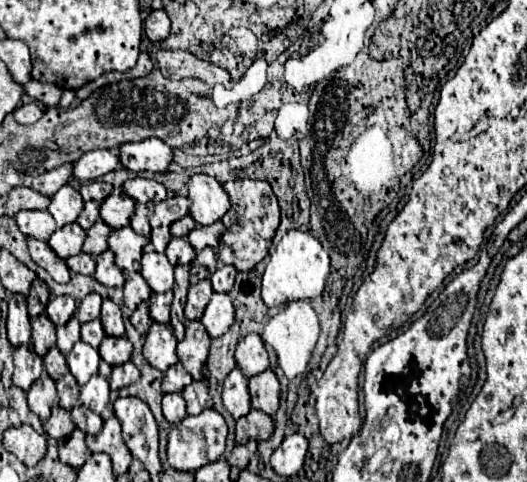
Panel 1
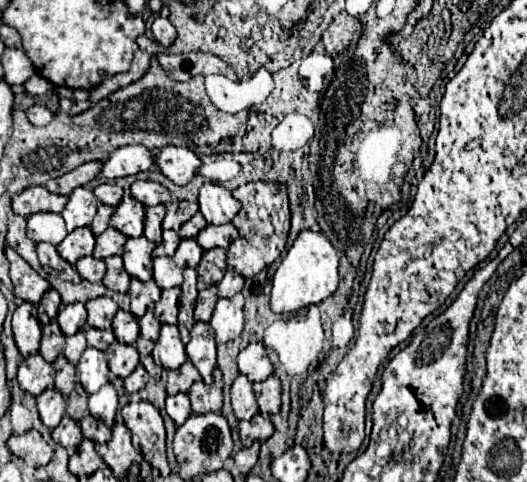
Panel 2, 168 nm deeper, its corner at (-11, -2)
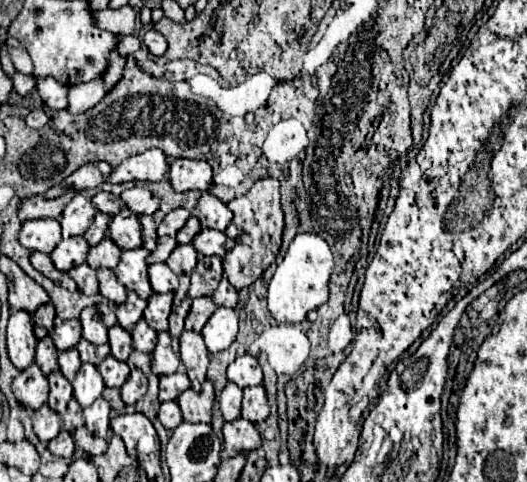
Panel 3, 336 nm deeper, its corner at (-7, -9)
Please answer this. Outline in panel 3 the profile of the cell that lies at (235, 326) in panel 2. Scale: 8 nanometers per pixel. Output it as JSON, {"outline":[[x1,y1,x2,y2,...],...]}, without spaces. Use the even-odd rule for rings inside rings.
{"outline":[[217,308,201,330,209,352,221,352,229,348,237,336,237,314,231,308]]}

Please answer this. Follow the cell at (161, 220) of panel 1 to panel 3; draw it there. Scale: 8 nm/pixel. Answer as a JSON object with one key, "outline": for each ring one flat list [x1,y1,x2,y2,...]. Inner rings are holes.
{"outline":[[175,208,175,210,171,210,171,212,163,218,163,222,159,224,157,234,159,234,159,236,167,236,167,234,175,236,175,234,185,226,187,212,189,212,189,210,185,210,185,208]]}

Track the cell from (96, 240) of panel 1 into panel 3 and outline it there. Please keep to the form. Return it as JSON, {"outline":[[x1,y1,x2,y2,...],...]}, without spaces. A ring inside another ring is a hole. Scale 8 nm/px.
{"outline":[[103,238,103,242,99,242,97,246,93,246,87,254,87,264,91,268,115,268,119,264,119,256,121,256,121,248,111,240,111,238]]}

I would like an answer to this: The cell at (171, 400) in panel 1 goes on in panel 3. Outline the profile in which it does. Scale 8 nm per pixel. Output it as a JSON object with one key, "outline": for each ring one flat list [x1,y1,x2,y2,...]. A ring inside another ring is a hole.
{"outline":[[163,402,161,408,159,408,159,422,161,422,167,430,175,430,175,428,183,422,179,404,177,404,177,402]]}

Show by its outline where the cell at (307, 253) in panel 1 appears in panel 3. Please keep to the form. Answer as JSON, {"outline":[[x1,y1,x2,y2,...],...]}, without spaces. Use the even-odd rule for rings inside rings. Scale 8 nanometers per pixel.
{"outline":[[315,232,297,234,289,244,283,262,277,266,275,276,269,282,269,312,279,322,303,322,307,312,319,308,329,296,329,276,333,272,333,254,329,244]]}

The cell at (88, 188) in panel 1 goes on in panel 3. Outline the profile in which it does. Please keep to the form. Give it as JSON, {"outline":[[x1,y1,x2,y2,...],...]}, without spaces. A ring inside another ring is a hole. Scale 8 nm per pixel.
{"outline":[[99,192,93,196,93,204,103,212,103,214,109,214,109,216,115,216,119,214,121,210,121,200,119,196,111,194,111,192]]}

